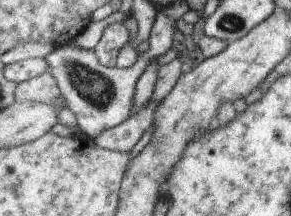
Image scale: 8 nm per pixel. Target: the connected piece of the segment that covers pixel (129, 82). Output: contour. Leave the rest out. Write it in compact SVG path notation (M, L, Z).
M74 43L58 46L46 57L51 64L51 72L57 76L69 108L77 117L78 124L84 134L92 138L133 116L138 83L153 59L148 50L140 54L136 64L128 69L108 67L100 60L97 49L85 49Z

